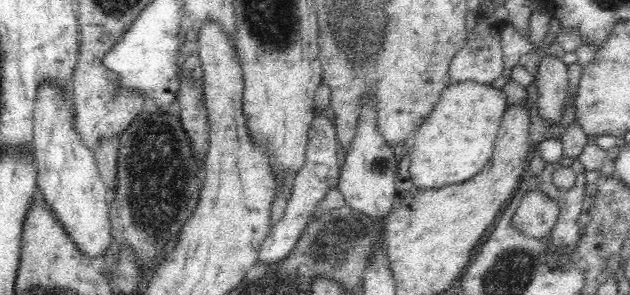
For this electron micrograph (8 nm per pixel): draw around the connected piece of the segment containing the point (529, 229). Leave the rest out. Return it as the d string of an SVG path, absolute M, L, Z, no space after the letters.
M533 190L527 192L520 200L512 217L513 227L528 237L536 237L542 241L548 240L548 235L554 228L559 217L560 206L558 202L548 197L546 193Z

